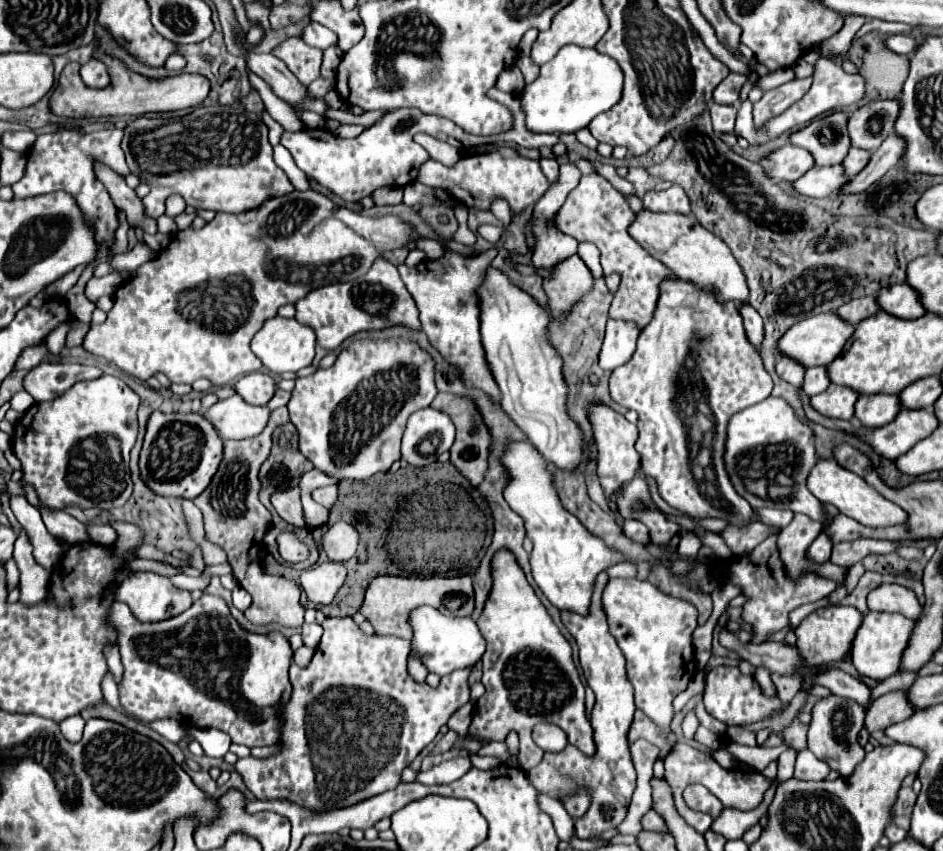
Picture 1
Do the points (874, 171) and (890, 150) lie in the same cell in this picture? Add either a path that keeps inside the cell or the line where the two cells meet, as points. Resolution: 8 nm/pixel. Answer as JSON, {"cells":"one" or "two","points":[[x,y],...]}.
{"cells":"one","points":[[885,161]]}

